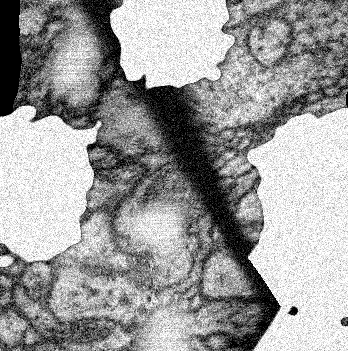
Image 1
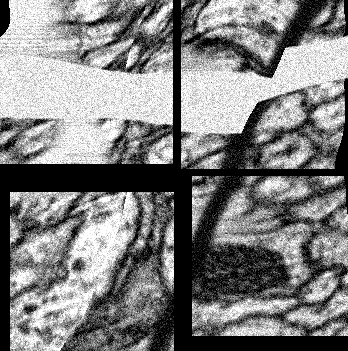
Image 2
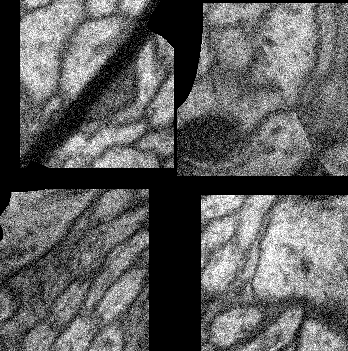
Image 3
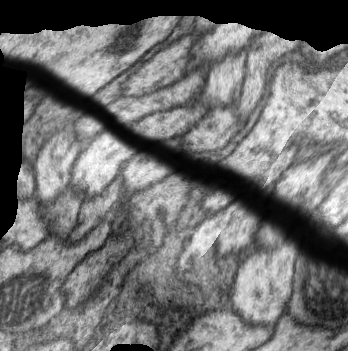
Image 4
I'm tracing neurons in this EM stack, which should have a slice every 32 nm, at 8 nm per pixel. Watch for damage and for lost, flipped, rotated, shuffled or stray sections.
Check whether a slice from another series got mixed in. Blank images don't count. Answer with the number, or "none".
1

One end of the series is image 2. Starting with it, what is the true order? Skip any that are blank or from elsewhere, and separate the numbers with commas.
2, 3, 4

